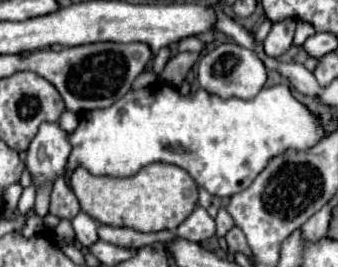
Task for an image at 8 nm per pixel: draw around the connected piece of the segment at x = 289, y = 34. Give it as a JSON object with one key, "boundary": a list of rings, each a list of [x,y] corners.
{"boundary":[[[284,19],[282,23],[274,23],[268,37],[264,39],[264,53],[268,57],[280,57],[284,55],[290,45],[292,45],[292,37],[294,37],[294,29],[296,29],[296,21],[294,19]]]}

